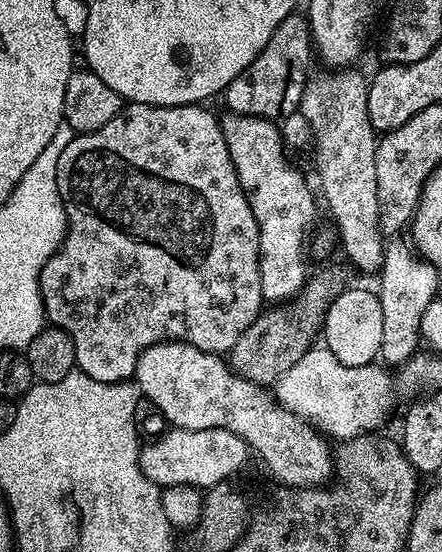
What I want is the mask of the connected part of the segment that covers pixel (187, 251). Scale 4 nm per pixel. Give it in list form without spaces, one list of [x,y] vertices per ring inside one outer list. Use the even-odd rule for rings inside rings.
[[[132,104],[119,109],[117,115],[109,122],[105,122],[105,126],[101,126],[92,132],[84,132],[75,134],[69,146],[61,153],[61,162],[57,162],[57,186],[59,193],[63,199],[63,209],[67,212],[67,236],[63,239],[54,254],[49,258],[49,262],[45,262],[45,266],[39,275],[39,299],[41,308],[47,311],[47,316],[52,325],[60,328],[69,334],[76,347],[75,367],[80,372],[89,374],[89,378],[97,378],[97,382],[105,382],[106,384],[119,384],[123,380],[131,380],[135,375],[135,368],[138,365],[139,355],[146,348],[153,347],[154,344],[161,344],[167,341],[179,341],[182,344],[192,344],[206,352],[218,352],[220,354],[230,353],[231,348],[237,342],[237,338],[241,338],[241,334],[245,334],[245,330],[249,330],[249,326],[259,317],[259,313],[264,311],[265,301],[261,294],[261,270],[259,269],[259,231],[257,230],[257,222],[253,218],[253,210],[249,210],[249,202],[243,193],[241,182],[237,178],[237,170],[233,158],[229,154],[229,146],[225,142],[225,134],[220,117],[214,116],[203,104],[186,104],[185,106],[157,106],[156,104]]]

